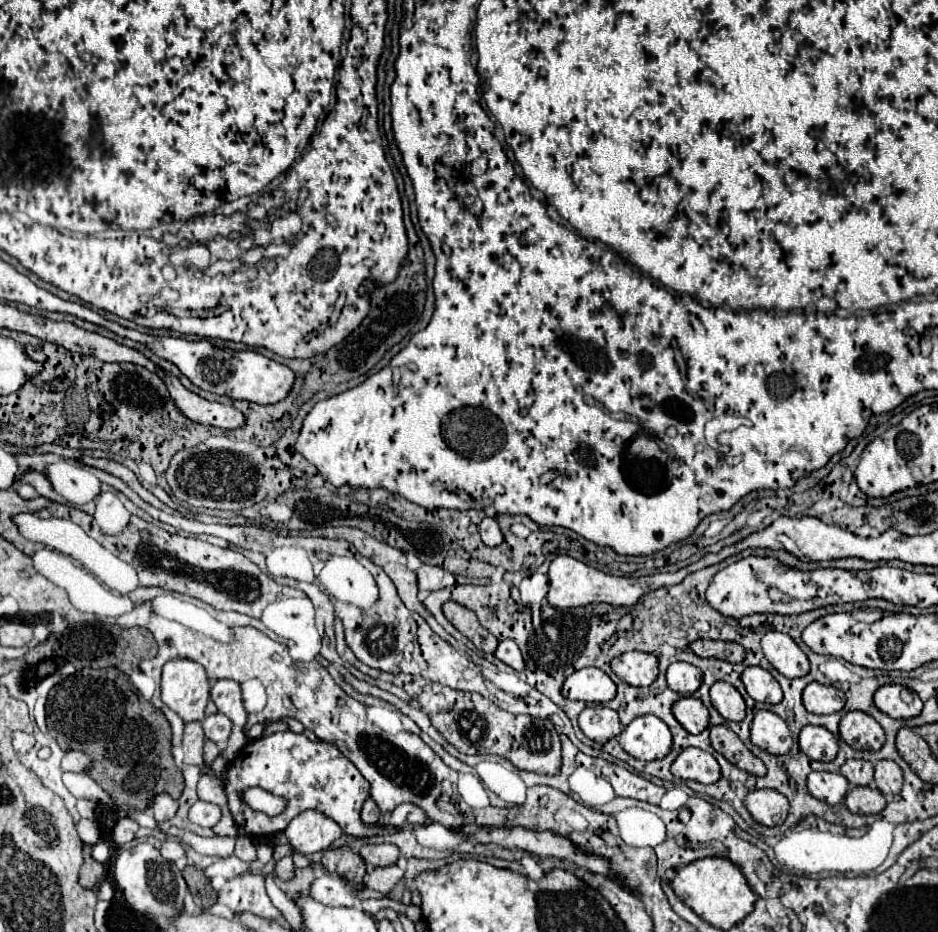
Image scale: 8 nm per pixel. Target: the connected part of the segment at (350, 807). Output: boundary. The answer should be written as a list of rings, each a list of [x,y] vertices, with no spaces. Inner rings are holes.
[[[291,730],[251,740],[227,768],[225,794],[227,806],[239,832],[249,838],[271,838],[275,832],[283,832],[287,824],[303,810],[323,812],[327,818],[335,820],[349,836],[377,836],[395,832],[395,828],[379,828],[377,824],[367,826],[361,822],[359,812],[363,808],[363,802],[370,796],[370,784],[361,776],[355,764],[339,752],[335,744],[321,740],[311,742],[305,734],[293,734]],[[253,786],[259,786],[275,796],[283,796],[287,800],[287,808],[273,818],[263,812],[251,810],[239,798],[239,794]]]

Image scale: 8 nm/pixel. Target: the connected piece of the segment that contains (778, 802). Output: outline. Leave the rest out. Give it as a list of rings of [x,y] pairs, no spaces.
[[[751,790],[745,796],[745,806],[755,822],[763,826],[781,826],[789,814],[789,800],[775,790]]]

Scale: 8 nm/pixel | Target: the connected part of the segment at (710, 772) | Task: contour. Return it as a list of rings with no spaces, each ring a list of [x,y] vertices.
[[[685,748],[671,764],[671,774],[683,780],[713,784],[721,778],[721,768],[709,752],[701,748]]]

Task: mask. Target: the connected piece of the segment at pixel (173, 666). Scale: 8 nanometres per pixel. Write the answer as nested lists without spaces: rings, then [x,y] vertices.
[[[171,660],[163,666],[161,700],[177,712],[183,722],[205,718],[209,700],[209,678],[193,660]]]

